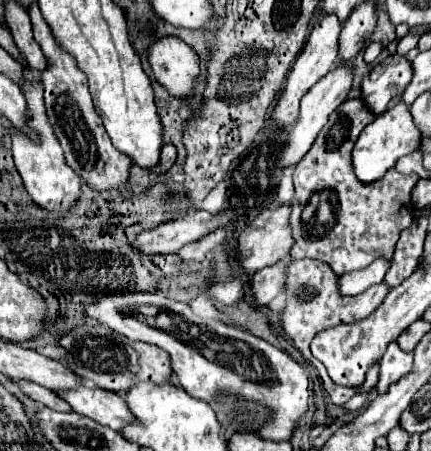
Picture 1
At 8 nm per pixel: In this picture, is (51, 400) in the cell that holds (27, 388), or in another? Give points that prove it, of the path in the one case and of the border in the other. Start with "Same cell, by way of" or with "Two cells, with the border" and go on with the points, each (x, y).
Same cell, by way of (39, 394)

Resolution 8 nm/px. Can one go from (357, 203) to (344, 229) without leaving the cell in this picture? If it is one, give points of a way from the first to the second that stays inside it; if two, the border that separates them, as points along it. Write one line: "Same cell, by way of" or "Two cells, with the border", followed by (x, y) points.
Same cell, by way of (345, 215), (349, 229)

